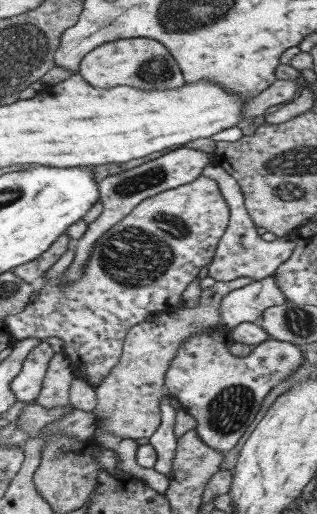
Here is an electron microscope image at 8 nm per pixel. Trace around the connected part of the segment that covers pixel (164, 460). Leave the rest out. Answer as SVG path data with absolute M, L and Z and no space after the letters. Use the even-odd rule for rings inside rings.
M168 394L161 396L161 419L156 432L148 438L148 445L155 451L155 463L153 469L164 476L168 476L175 455L177 437L173 434L173 424L176 411L167 401Z

